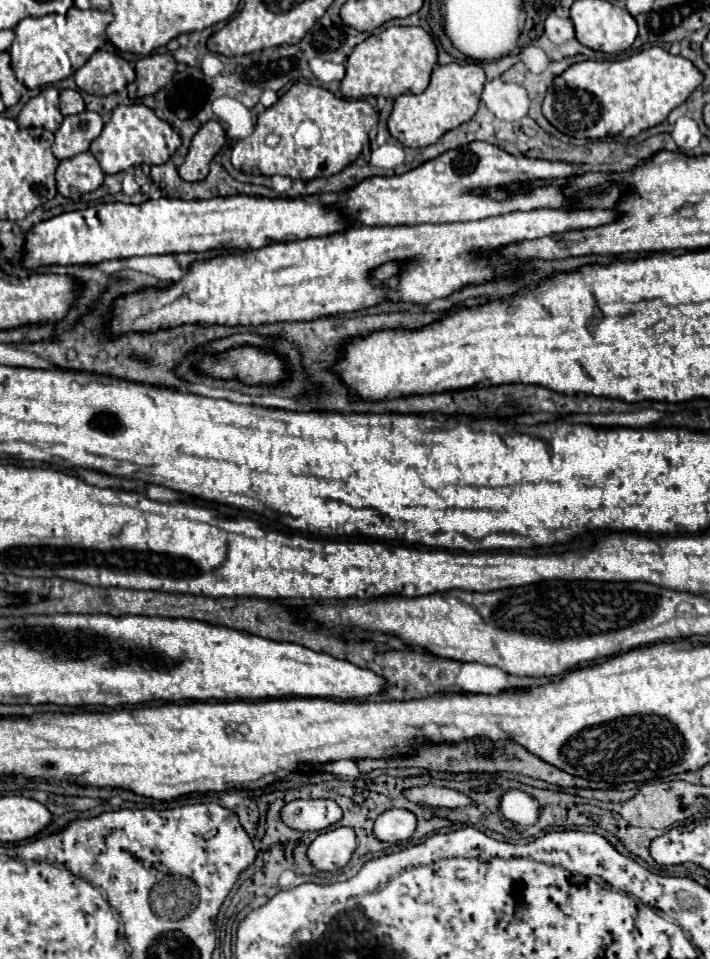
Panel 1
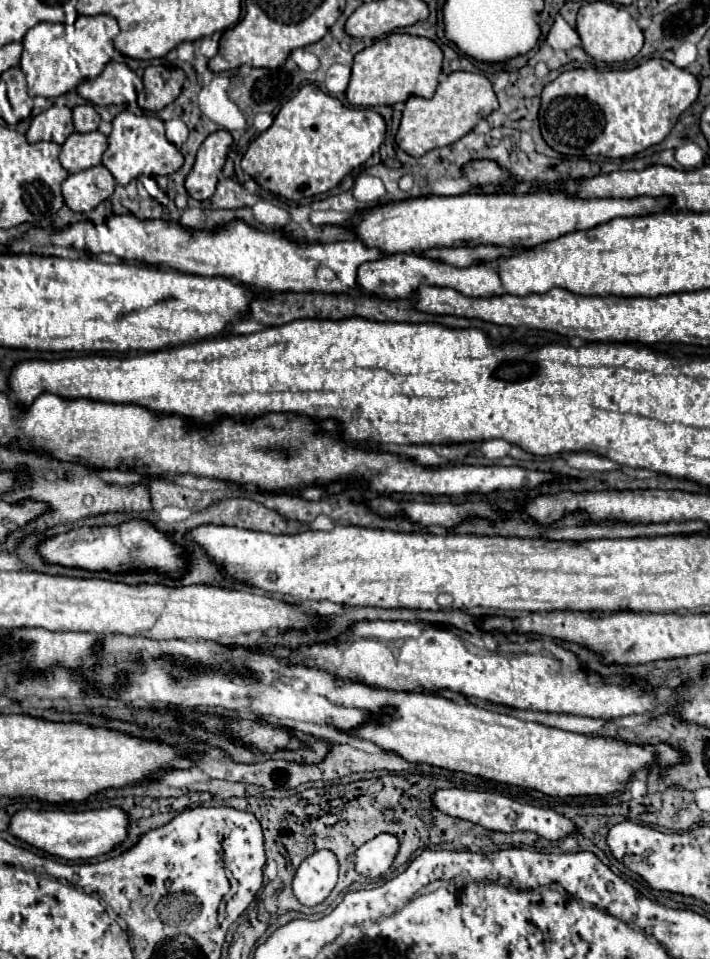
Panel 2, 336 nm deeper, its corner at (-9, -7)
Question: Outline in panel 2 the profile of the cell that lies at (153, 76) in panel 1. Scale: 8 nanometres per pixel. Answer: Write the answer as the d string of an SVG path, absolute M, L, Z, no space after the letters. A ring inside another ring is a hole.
M147 67L143 74L144 87L138 93L137 103L143 111L161 111L165 105L173 103L183 87L185 73L173 67Z

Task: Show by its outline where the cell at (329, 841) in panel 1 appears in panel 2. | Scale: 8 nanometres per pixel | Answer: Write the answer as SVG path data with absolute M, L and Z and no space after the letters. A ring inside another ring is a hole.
M315 851L297 869L293 877L293 895L305 907L323 903L337 883L339 863L331 851Z

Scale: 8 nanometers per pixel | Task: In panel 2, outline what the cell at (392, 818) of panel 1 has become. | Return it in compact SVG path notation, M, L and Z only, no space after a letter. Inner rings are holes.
M383 833L377 835L375 839L363 843L355 853L353 853L353 865L355 871L367 879L377 879L383 875L391 863L395 853L399 851L399 839Z

